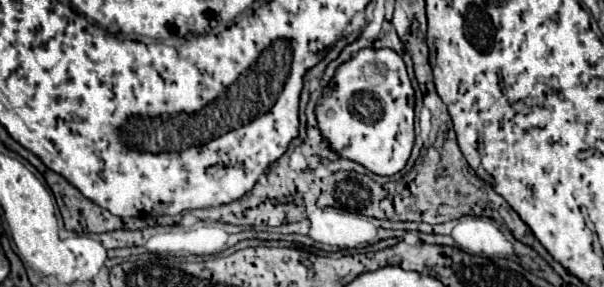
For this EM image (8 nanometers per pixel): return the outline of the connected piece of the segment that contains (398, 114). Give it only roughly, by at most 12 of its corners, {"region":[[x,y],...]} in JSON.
{"region":[[363,48],[317,106],[341,158],[401,172],[415,141],[403,58]]}

